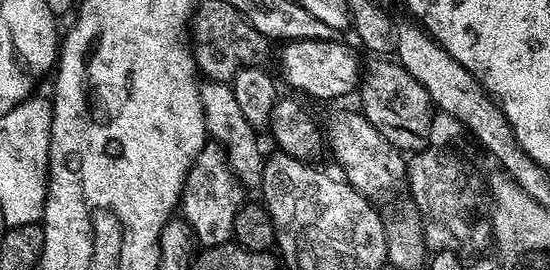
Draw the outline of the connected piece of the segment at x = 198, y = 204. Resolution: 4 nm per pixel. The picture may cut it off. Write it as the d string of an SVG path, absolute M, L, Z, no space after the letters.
M210 140L193 158L190 171L184 180L180 214L190 226L193 237L203 247L219 246L231 241L234 236L236 212L244 204L244 187L234 173L230 171L230 161L226 150L220 143Z

